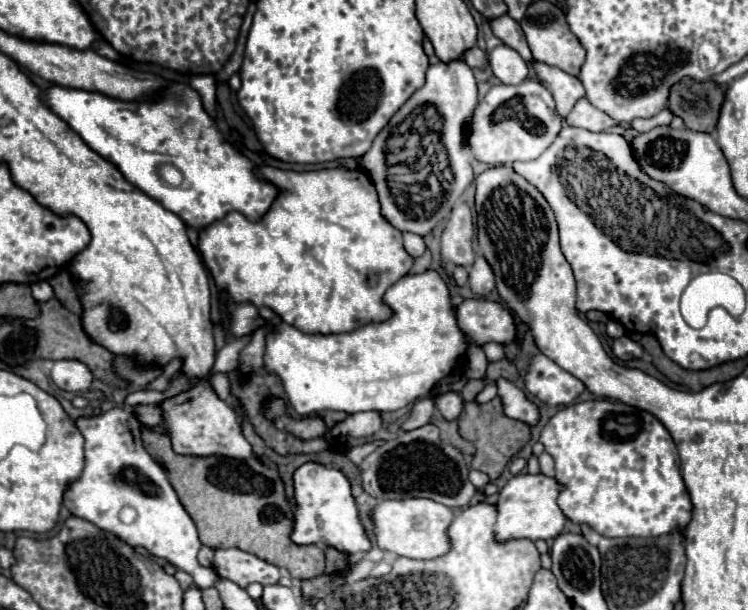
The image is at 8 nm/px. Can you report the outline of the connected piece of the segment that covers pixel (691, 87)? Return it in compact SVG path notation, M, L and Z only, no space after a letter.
M680 81L672 87L670 93L670 109L674 115L684 117L688 129L700 129L704 133L716 131L716 117L720 113L720 105L724 101L724 89L714 83L696 83L696 81Z

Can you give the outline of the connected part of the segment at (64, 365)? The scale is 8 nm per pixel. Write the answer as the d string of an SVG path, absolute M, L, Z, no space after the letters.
M76 359L54 361L50 377L60 389L72 391L72 393L82 393L90 389L92 379L94 379L90 369L82 361L76 361Z

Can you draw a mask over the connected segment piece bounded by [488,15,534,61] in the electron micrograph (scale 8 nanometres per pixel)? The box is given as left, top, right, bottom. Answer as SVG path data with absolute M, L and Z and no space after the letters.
M500 15L500 17L494 17L488 21L490 27L492 27L492 33L508 47L512 47L514 51L520 53L520 57L524 61L534 61L532 59L532 53L524 41L524 33L520 33L520 25L516 21L512 21L512 17L508 15Z

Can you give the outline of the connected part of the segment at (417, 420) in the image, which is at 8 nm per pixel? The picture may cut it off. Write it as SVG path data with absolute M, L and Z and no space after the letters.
M424 397L424 399L418 399L414 405L412 405L412 411L410 411L410 417L402 423L400 431L412 431L412 429L418 429L422 425L426 425L432 417L432 411L434 411L434 397Z

